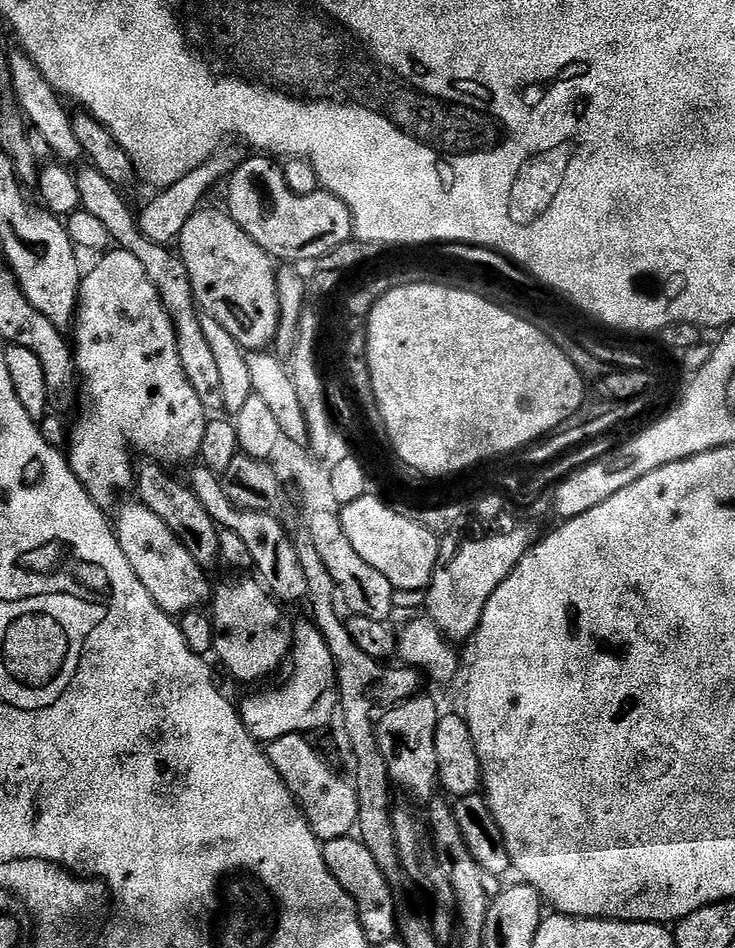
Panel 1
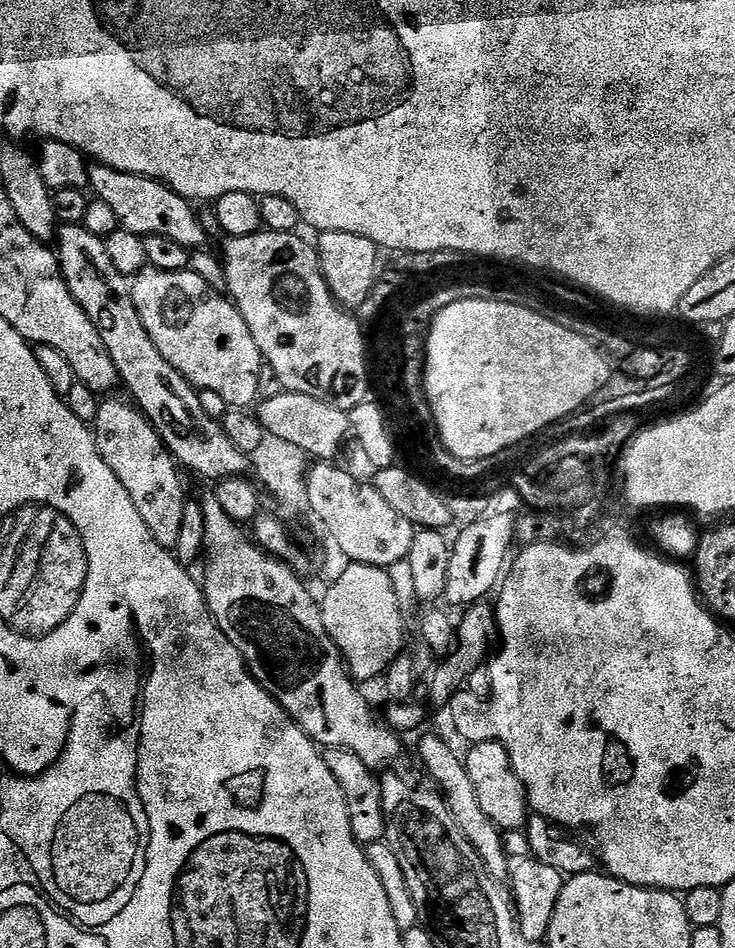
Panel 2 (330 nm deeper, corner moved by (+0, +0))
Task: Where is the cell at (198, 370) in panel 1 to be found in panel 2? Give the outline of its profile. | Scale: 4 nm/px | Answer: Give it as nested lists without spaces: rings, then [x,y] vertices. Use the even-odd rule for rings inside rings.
[[[287,390],[277,393],[257,405],[256,415],[262,422],[264,430],[280,440],[298,446],[313,459],[322,462],[335,461],[344,440],[347,436],[349,438],[351,433],[348,413],[329,403],[323,397],[298,394]]]

